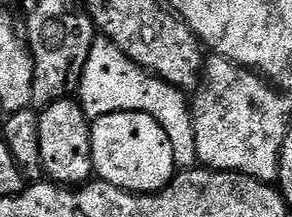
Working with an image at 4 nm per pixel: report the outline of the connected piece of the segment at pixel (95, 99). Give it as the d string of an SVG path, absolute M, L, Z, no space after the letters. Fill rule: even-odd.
M103 35L93 42L91 55L87 55L87 67L83 67L76 96L90 119L112 113L151 115L151 119L155 119L155 123L159 123L159 127L163 127L163 131L167 131L171 139L171 151L175 155L177 169L184 171L198 168L190 98L157 74L148 73L143 67L136 65L127 55L123 55L123 51L115 43L108 41Z

